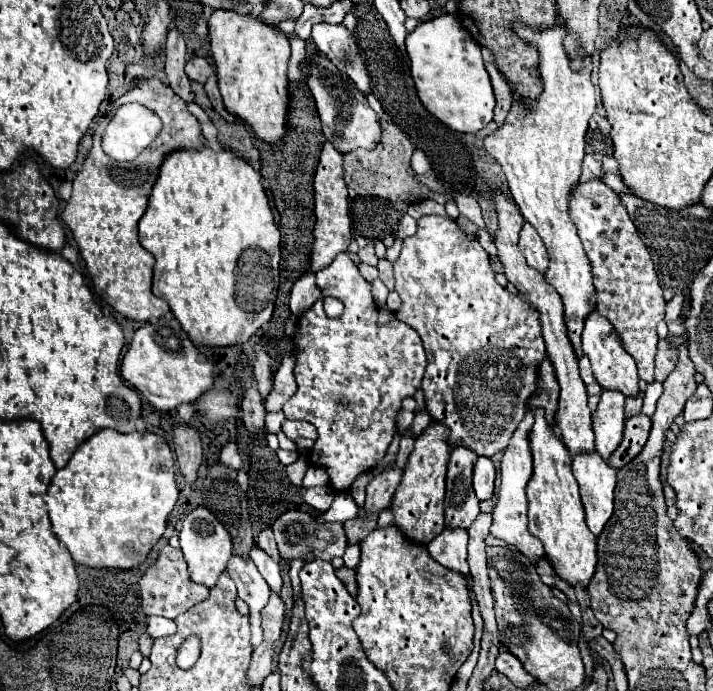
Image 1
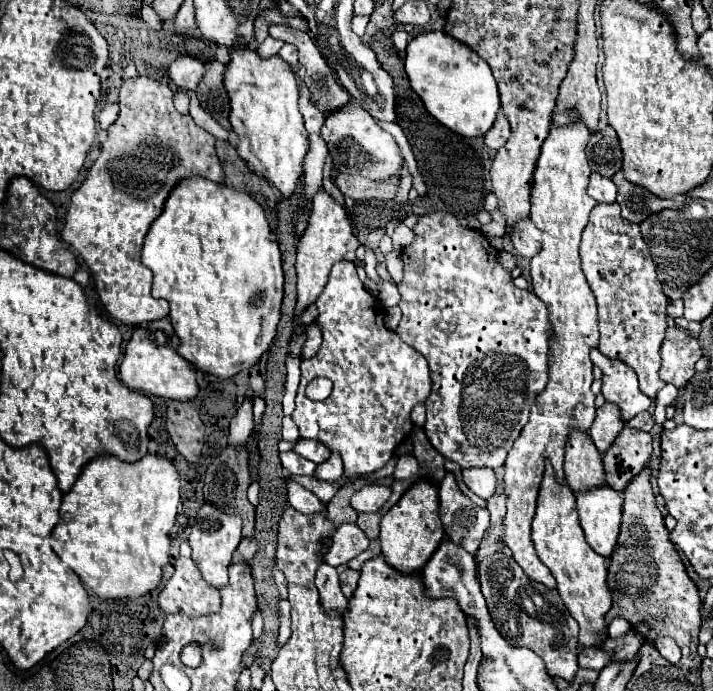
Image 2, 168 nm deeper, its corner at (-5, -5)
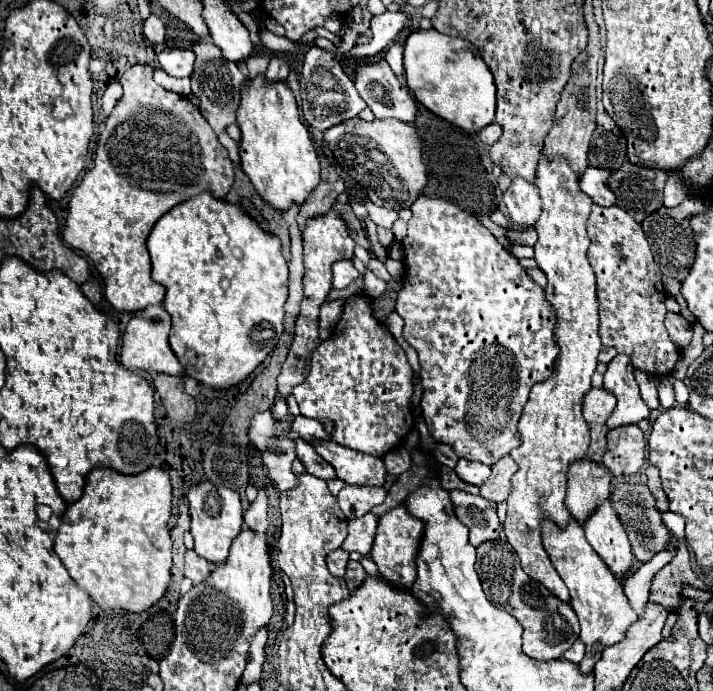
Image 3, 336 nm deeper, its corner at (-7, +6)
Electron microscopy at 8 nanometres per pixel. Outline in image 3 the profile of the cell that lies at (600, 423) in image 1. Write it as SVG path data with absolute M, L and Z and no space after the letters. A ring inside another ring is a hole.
M593 388L583 398L583 416L589 424L603 424L605 426L613 408L615 408L615 396L603 388Z

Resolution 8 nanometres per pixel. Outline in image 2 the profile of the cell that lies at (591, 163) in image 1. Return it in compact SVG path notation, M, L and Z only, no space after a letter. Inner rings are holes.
M591 173L589 185L587 185L589 197L593 197L597 203L613 203L617 195L617 187L613 185L611 179L601 177L599 173Z

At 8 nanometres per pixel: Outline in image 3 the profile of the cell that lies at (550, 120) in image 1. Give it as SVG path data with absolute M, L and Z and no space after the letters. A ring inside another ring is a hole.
M541 156L537 168L535 186L541 194L543 212L535 224L539 240L535 242L537 266L547 276L547 300L557 312L557 344L561 348L553 376L535 384L531 396L523 408L519 420L519 448L511 452L519 470L511 480L511 492L507 496L507 520L505 534L509 544L519 554L523 570L547 586L563 602L569 602L569 590L555 572L543 544L541 544L541 520L551 518L559 526L569 520L569 510L565 506L565 482L567 468L573 460L583 458L589 448L589 424L581 414L583 398L591 390L591 376L597 368L597 356L601 352L599 338L599 300L595 288L595 276L587 262L589 236L585 230L587 216L591 212L593 200L581 192L579 174L571 164L557 156L549 160Z

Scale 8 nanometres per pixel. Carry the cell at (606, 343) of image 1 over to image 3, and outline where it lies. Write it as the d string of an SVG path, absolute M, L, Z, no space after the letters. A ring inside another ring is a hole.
M617 354L609 364L605 372L605 382L603 388L607 388L615 398L617 406L607 420L607 428L617 428L625 424L637 424L643 418L649 418L651 410L643 402L639 394L639 386L633 374L633 366L629 356Z

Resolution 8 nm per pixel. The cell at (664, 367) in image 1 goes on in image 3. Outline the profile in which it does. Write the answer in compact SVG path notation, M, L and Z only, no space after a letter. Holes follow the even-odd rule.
M667 312L667 316L665 316L665 328L667 328L667 332L669 332L671 342L677 346L679 352L683 352L683 350L691 344L693 326L691 326L691 322L687 322L681 314Z

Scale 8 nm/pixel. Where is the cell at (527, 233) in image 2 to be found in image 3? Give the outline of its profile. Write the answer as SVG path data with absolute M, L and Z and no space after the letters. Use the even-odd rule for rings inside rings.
M515 178L511 188L503 194L511 222L521 228L531 228L541 216L541 198L535 184Z

